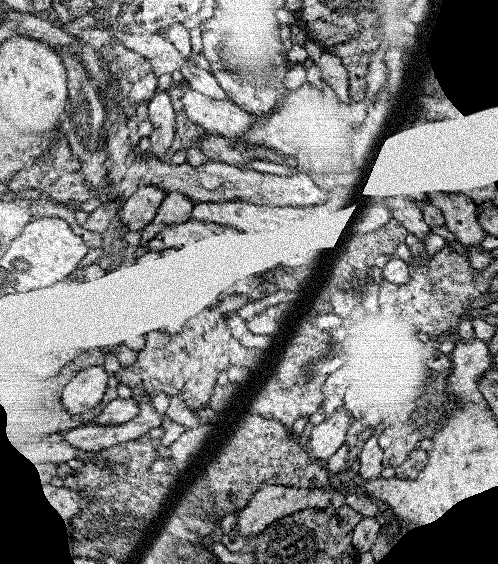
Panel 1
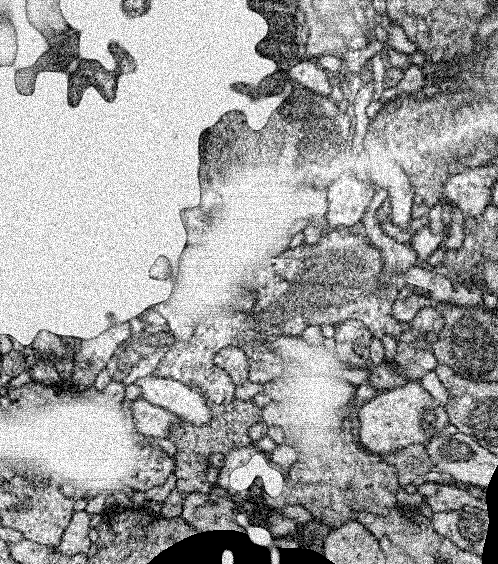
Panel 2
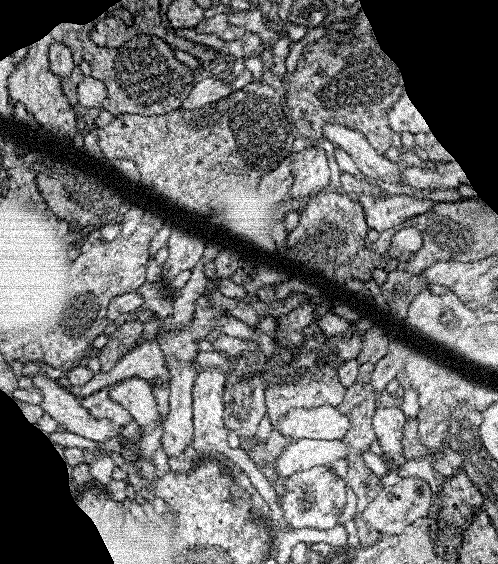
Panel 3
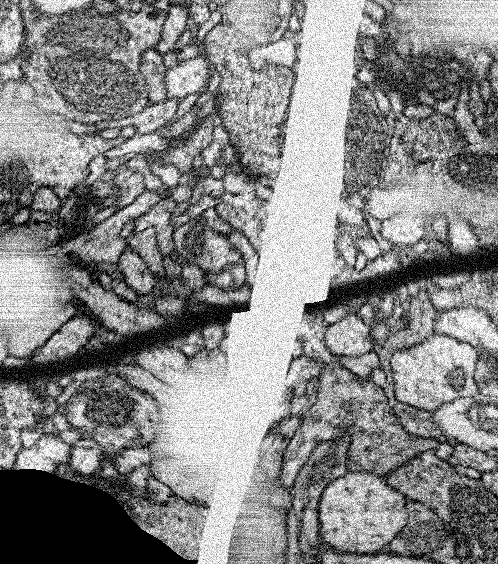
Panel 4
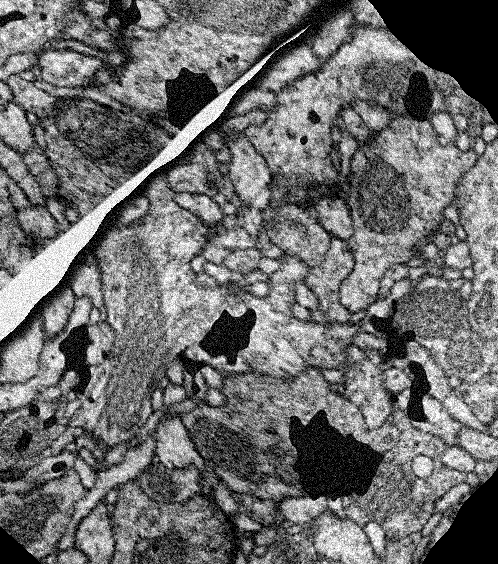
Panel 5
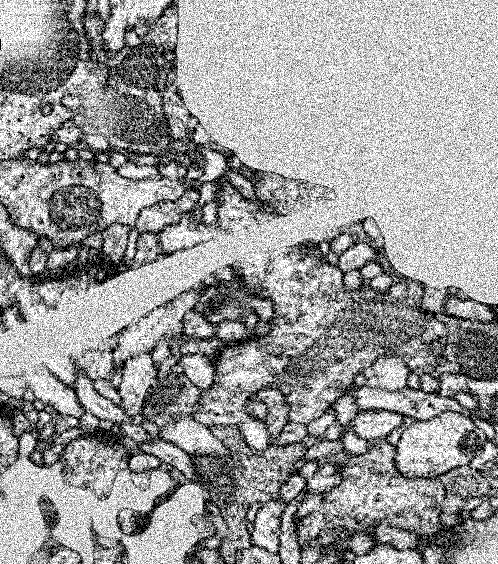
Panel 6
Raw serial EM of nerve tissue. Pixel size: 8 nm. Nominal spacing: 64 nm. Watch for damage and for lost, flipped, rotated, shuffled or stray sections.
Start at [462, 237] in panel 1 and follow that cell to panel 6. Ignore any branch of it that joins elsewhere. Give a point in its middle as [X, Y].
[48, 390]

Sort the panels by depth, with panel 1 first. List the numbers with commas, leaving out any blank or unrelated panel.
1, 4, 3, 2, 6, 5

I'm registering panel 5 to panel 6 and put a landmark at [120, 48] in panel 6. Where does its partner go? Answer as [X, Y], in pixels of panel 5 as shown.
[495, 355]

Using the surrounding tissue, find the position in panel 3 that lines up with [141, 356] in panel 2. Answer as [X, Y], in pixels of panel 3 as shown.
[248, 393]

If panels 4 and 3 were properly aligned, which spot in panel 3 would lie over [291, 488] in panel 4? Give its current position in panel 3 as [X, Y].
[454, 454]

